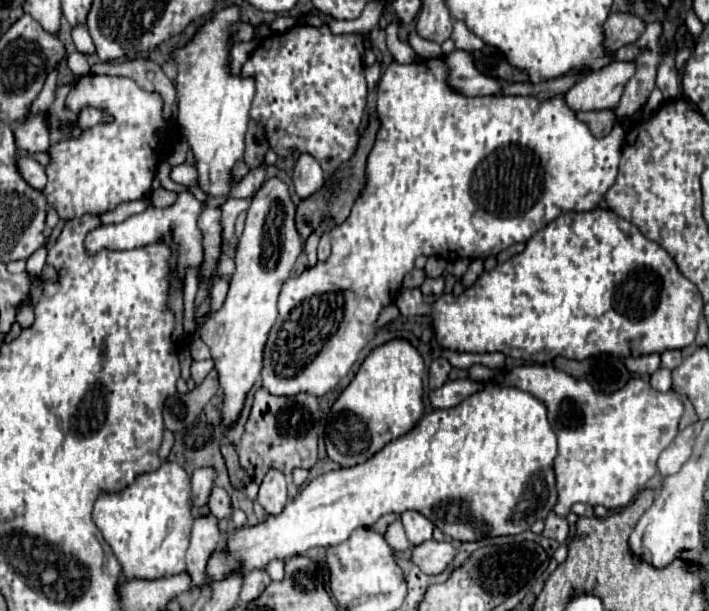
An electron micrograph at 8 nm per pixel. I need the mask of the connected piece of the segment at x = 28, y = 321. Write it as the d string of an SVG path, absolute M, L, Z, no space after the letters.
M28 293L28 297L18 305L16 321L18 321L22 327L32 325L32 321L34 321L34 313L32 313L32 299L30 299L30 293Z

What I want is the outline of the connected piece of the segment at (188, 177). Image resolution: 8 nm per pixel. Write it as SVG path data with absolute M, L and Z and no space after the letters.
M182 163L182 165L176 165L170 173L172 181L184 185L184 187L196 187L198 185L198 169L194 165L188 165L188 163Z

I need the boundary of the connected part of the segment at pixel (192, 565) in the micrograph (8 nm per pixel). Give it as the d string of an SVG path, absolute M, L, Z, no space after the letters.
M200 515L192 523L192 533L190 533L190 547L186 551L186 563L188 563L188 573L192 577L194 585L202 585L206 579L206 561L210 553L218 547L220 541L220 529L218 529L218 519L214 515Z

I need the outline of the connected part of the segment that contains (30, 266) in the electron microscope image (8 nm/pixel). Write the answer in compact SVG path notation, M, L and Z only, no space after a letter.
M40 247L40 249L26 261L28 275L30 275L30 277L40 277L40 273L42 273L42 269L44 269L44 263L46 263L46 247Z

